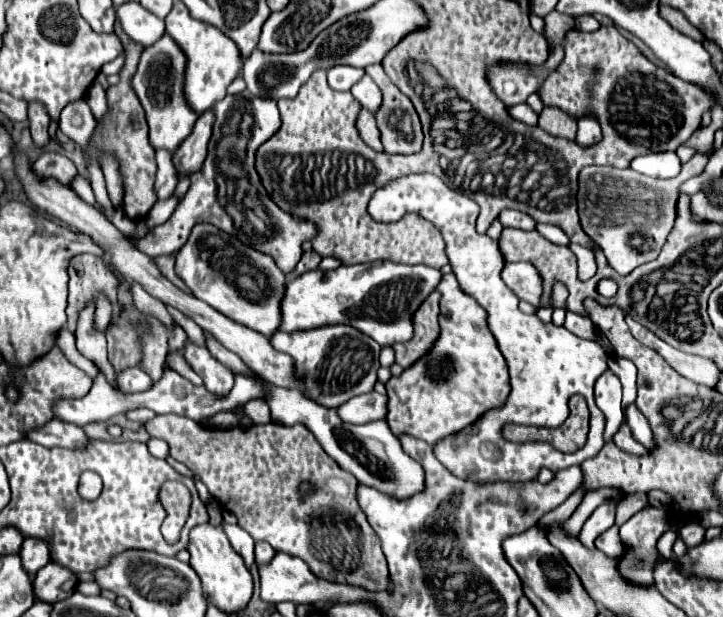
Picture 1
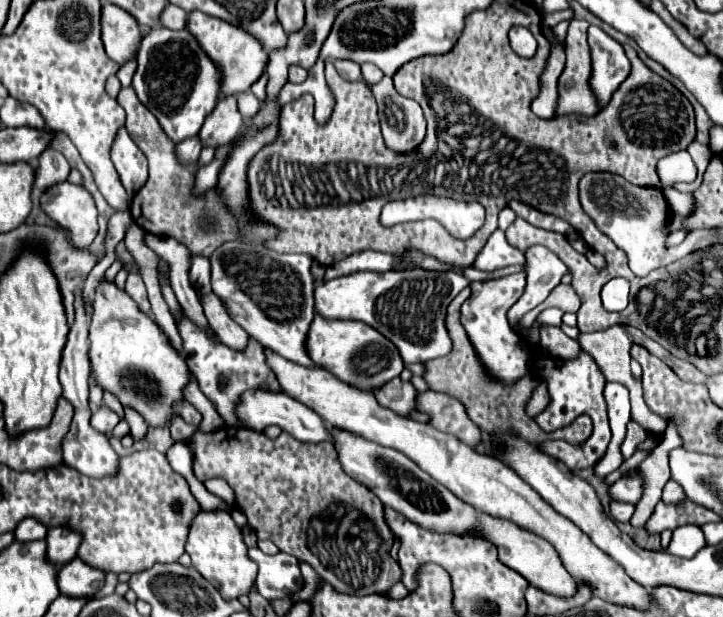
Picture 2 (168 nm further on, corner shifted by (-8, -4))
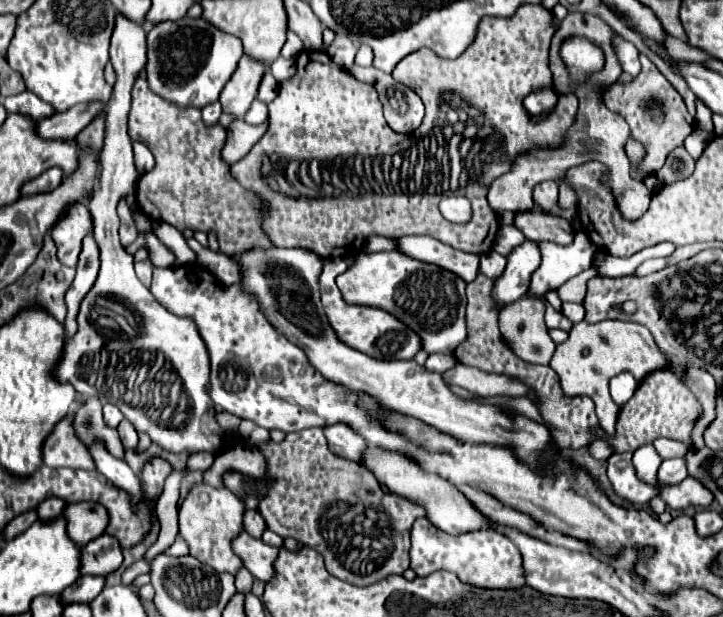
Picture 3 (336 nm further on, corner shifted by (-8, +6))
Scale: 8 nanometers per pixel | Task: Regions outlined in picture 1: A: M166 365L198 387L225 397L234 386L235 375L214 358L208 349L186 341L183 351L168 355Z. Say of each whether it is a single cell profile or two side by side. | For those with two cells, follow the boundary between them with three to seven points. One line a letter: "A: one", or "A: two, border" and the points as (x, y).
A: two, border (182, 351), (181, 354), (186, 363), (201, 379), (204, 386)

